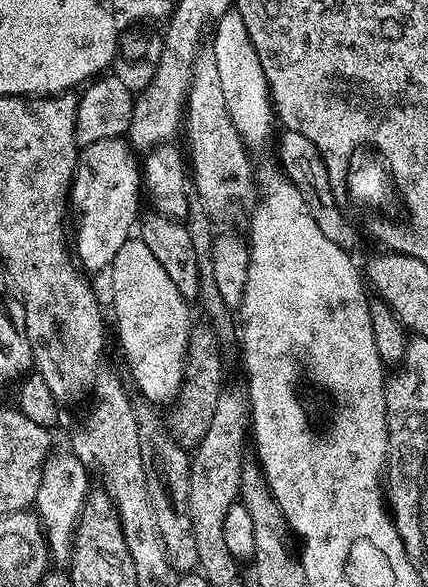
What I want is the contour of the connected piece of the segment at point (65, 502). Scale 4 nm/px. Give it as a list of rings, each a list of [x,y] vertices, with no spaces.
[[[71,451],[56,452],[49,452],[48,459],[44,463],[38,495],[34,502],[34,512],[43,525],[51,560],[68,563],[72,560],[72,540],[76,534],[76,525],[80,522],[84,500],[90,492],[90,486],[88,486],[90,470],[88,466],[82,464],[75,453]]]

